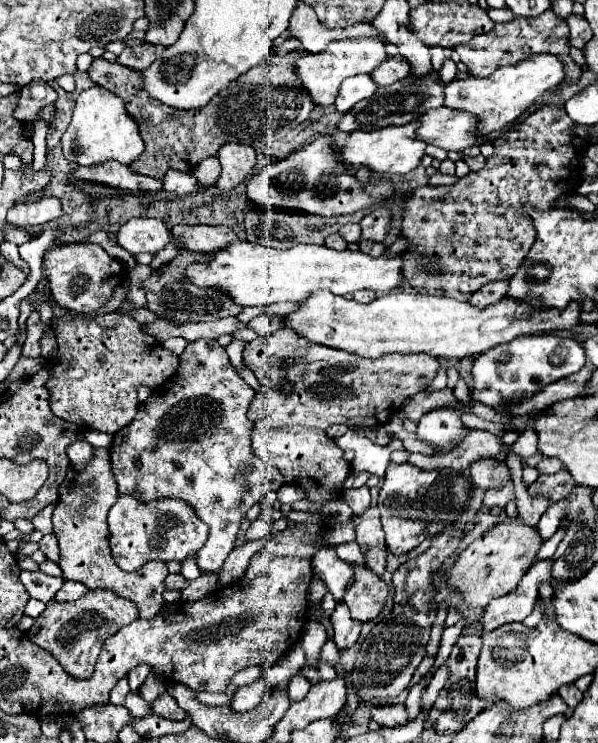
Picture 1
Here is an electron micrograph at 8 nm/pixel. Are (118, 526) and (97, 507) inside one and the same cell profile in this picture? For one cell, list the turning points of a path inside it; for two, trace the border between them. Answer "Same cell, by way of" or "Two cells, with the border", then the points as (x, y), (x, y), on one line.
Two cells, with the border (120, 494), (117, 502), (111, 507), (107, 519), (110, 533), (110, 550), (115, 563), (123, 571), (135, 572), (149, 561), (161, 561)

